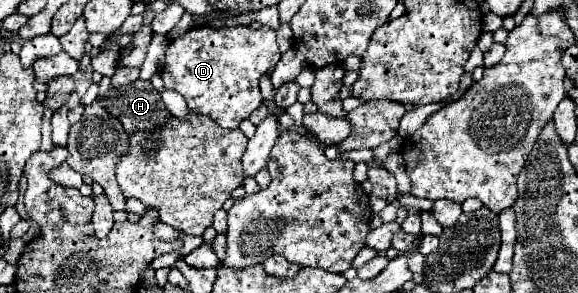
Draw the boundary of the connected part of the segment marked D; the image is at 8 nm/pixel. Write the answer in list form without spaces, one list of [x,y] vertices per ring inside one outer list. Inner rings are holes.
[[[265,25],[261,29],[229,27],[229,29],[219,29],[219,31],[211,27],[193,27],[169,43],[161,77],[167,89],[173,89],[183,95],[191,111],[211,117],[223,129],[237,129],[239,123],[247,119],[251,111],[263,103],[263,97],[259,91],[259,79],[269,71],[271,65],[279,61],[279,57],[281,53],[275,43],[275,31],[271,31]]]

